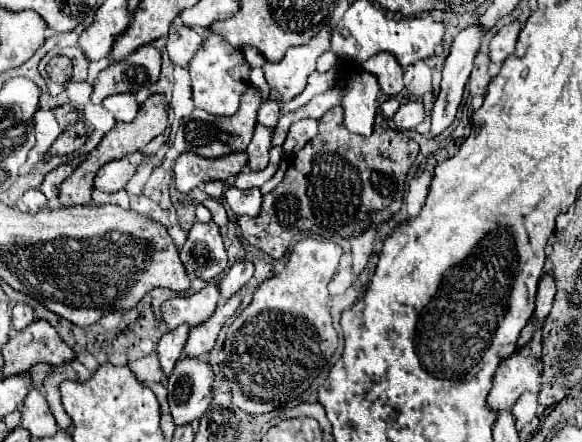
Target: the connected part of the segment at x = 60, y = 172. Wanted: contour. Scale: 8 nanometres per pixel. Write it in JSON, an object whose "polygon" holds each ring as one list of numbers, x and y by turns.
{"polygon":[[64,163,60,167,56,167,54,171,50,171,44,179,44,183,40,185,40,191,46,195,46,199,54,199,58,195,58,189,62,185,62,181,66,177,70,177,74,173,74,167,70,163]]}

